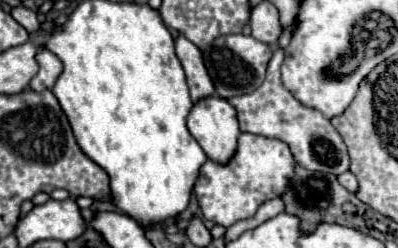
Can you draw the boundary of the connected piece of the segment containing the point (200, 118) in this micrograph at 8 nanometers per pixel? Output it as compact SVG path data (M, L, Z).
M207 96L195 102L187 116L187 128L191 136L197 140L197 144L205 150L205 154L215 162L227 162L237 150L237 138L241 134L237 126L237 112L225 98Z

